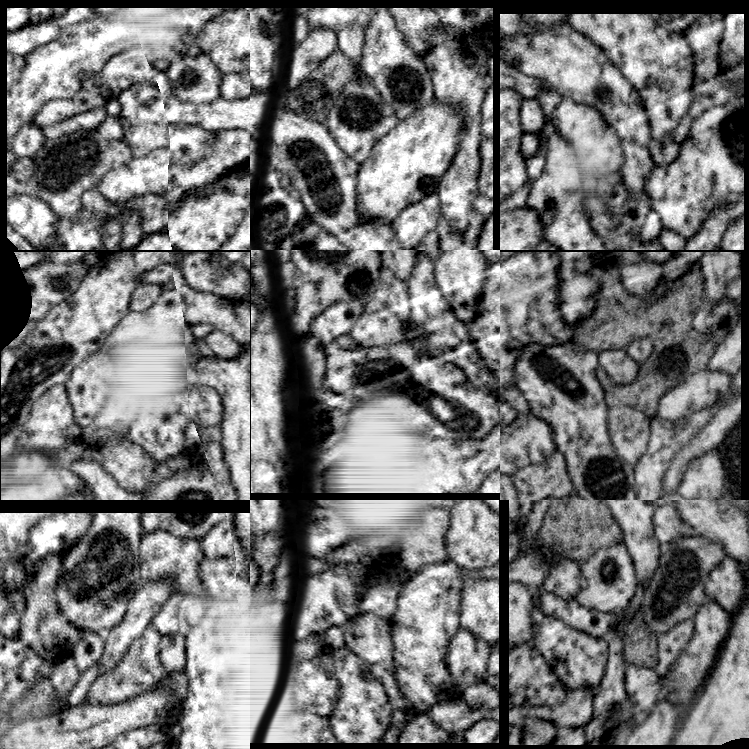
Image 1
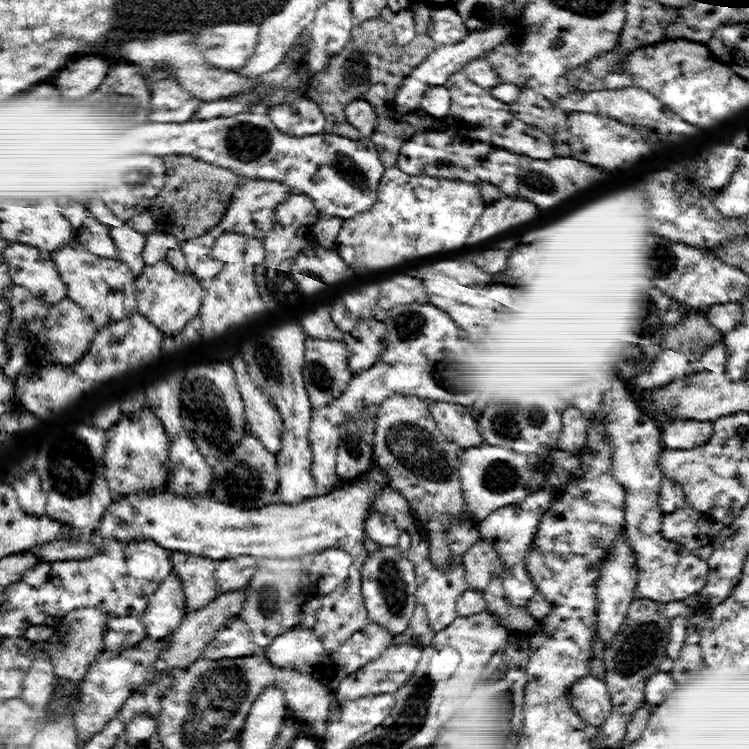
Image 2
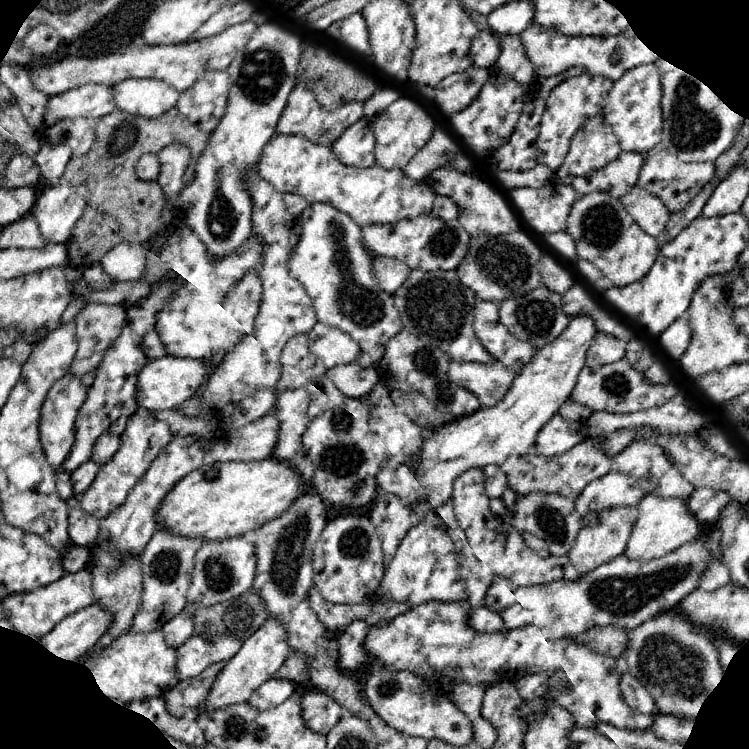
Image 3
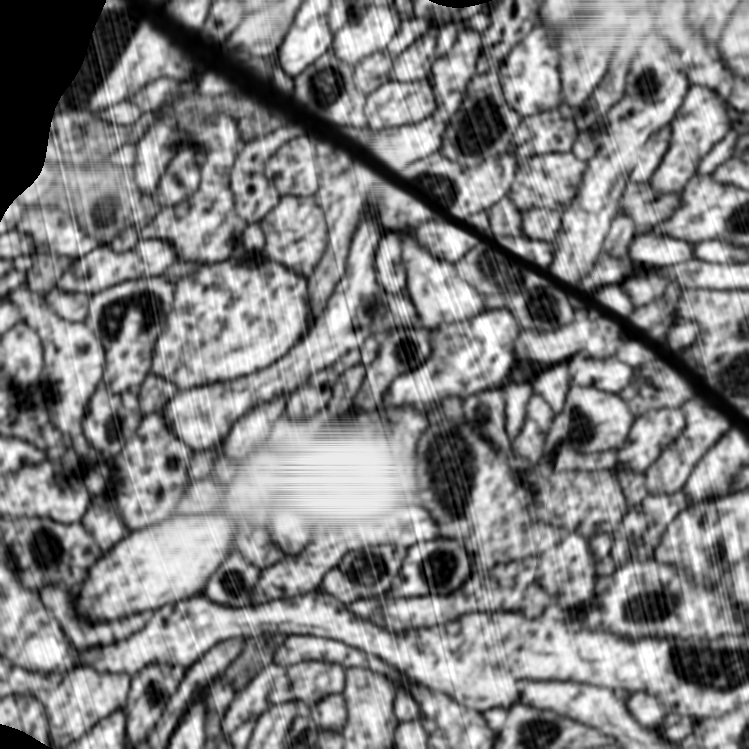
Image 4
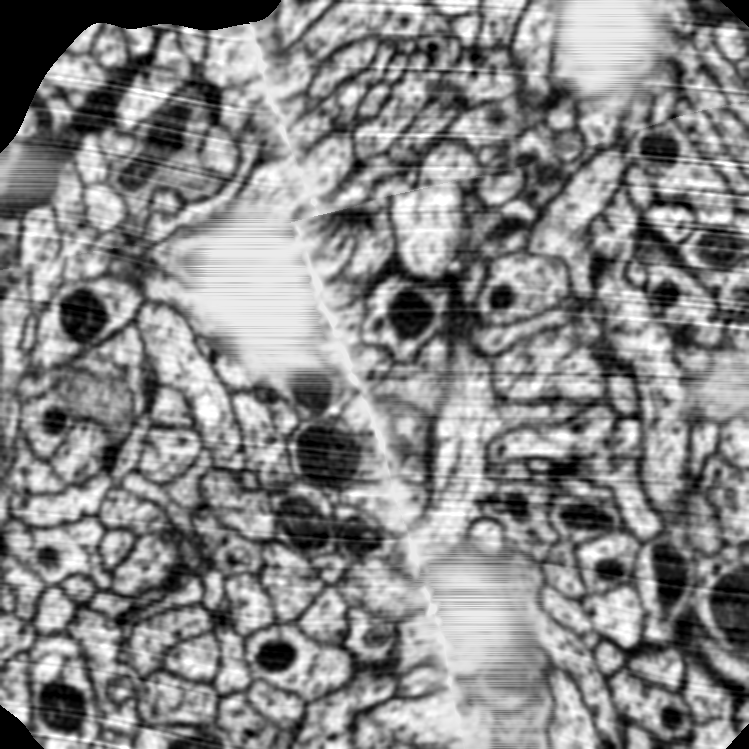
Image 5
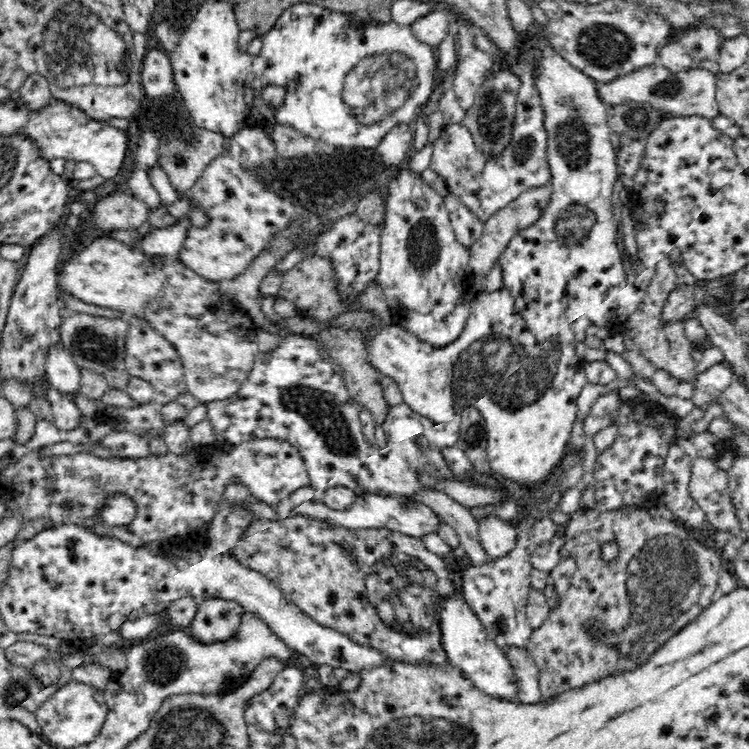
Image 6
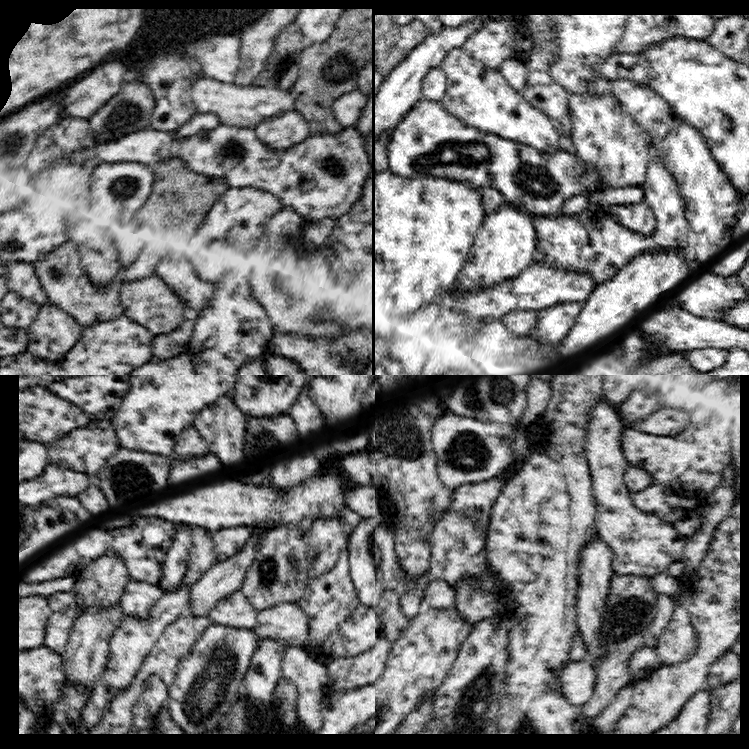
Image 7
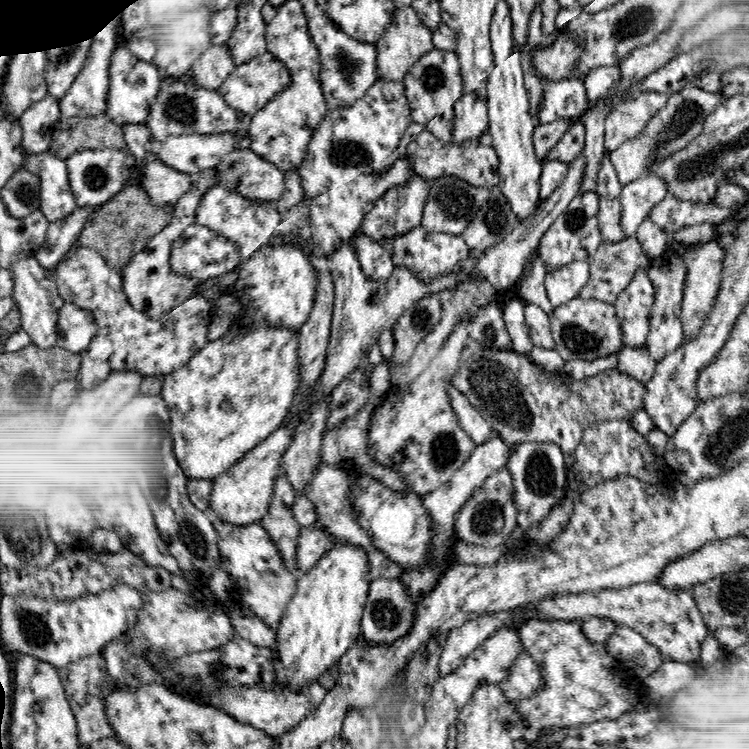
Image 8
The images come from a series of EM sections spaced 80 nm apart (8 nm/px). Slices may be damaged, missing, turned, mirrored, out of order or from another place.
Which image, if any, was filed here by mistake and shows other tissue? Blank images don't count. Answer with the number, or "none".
6

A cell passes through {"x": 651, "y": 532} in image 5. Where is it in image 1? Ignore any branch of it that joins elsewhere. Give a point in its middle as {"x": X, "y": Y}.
{"x": 171, "y": 321}

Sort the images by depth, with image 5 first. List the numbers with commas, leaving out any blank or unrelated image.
5, 3, 1, 2, 7, 8, 4

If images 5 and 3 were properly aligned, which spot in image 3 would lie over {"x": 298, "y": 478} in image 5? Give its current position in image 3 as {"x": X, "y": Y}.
{"x": 451, "y": 271}

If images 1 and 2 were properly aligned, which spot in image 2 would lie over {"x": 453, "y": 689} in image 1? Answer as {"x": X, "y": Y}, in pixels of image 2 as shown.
{"x": 44, "y": 351}

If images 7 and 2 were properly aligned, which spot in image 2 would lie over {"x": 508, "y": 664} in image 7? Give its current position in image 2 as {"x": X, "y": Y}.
{"x": 530, "y": 676}

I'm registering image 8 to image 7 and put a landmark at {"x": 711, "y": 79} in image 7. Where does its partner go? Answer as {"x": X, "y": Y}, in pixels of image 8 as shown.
{"x": 149, "y": 731}

